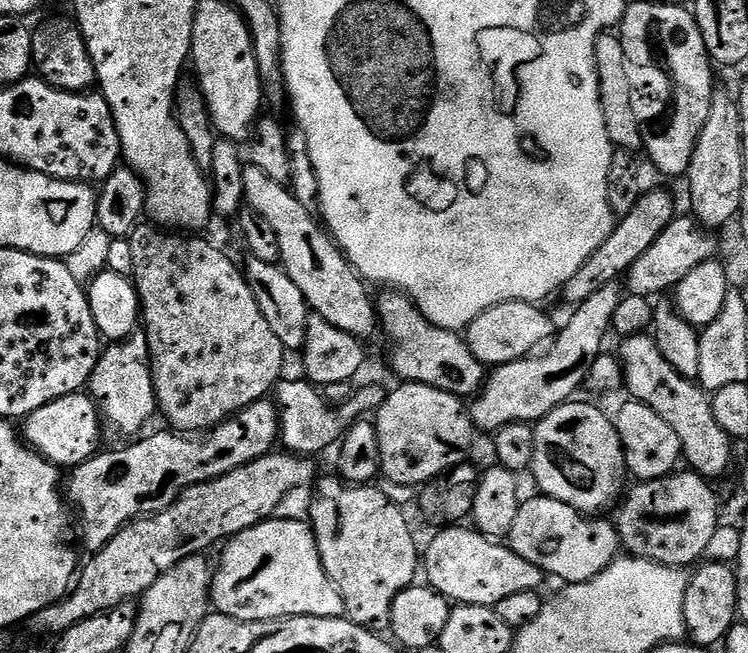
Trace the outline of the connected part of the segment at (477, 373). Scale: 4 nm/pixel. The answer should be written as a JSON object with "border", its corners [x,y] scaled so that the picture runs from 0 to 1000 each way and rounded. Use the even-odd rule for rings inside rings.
{"border":[[[533,444],[509,447],[501,461],[503,481],[511,515],[513,508],[519,519],[516,551],[525,571],[548,588],[580,591],[616,609],[635,608],[650,583],[650,559],[628,536],[624,519],[614,507],[575,495],[549,453]]]}

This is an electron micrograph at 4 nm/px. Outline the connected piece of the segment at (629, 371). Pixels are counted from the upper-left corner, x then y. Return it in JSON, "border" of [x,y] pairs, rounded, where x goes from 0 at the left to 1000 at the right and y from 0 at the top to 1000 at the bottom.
{"border":[[[872,511],[841,515],[826,538],[826,550],[834,567],[833,593],[852,619],[869,622],[874,634],[884,640],[906,665],[906,677],[912,688],[913,703],[920,704],[918,715],[926,723],[936,724],[943,732],[968,729],[979,711],[979,669],[960,652],[957,629],[952,626],[948,602],[934,594],[930,582],[918,582],[901,567],[896,554],[880,536],[877,516]]]}

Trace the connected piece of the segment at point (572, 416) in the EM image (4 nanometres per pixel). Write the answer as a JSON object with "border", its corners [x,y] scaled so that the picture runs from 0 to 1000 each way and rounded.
{"border":[[[770,617],[735,628],[715,651],[715,698],[709,729],[717,734],[722,746],[718,749],[726,758],[757,769],[757,775],[774,784],[802,787],[811,772],[822,773],[836,752],[834,685],[817,636],[791,619]]]}

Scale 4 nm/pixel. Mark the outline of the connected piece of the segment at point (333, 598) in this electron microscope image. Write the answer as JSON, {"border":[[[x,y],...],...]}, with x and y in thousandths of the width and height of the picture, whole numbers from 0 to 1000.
{"border":[[[374,795],[350,796],[345,806],[324,812],[298,835],[299,847],[294,851],[294,865],[290,862],[283,877],[282,930],[295,943],[329,953],[380,949],[385,943],[460,943],[460,923],[455,907],[430,867],[416,801]]]}

